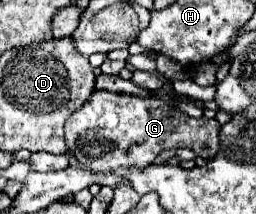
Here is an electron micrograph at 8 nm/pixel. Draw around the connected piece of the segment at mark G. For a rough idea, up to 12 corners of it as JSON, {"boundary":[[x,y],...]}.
{"boundary":[[94,91],[64,127],[90,171],[188,147],[212,159],[220,123],[172,101]]}

